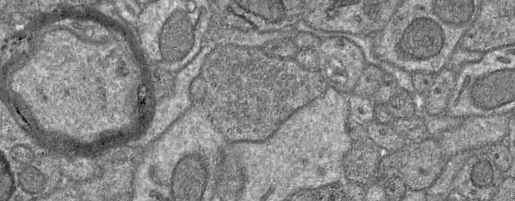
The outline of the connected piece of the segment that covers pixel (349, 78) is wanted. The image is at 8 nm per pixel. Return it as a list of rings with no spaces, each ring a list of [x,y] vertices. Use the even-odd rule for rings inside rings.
[[[322,38],[315,47],[317,71],[339,93],[353,92],[367,63],[362,50],[343,38]]]

